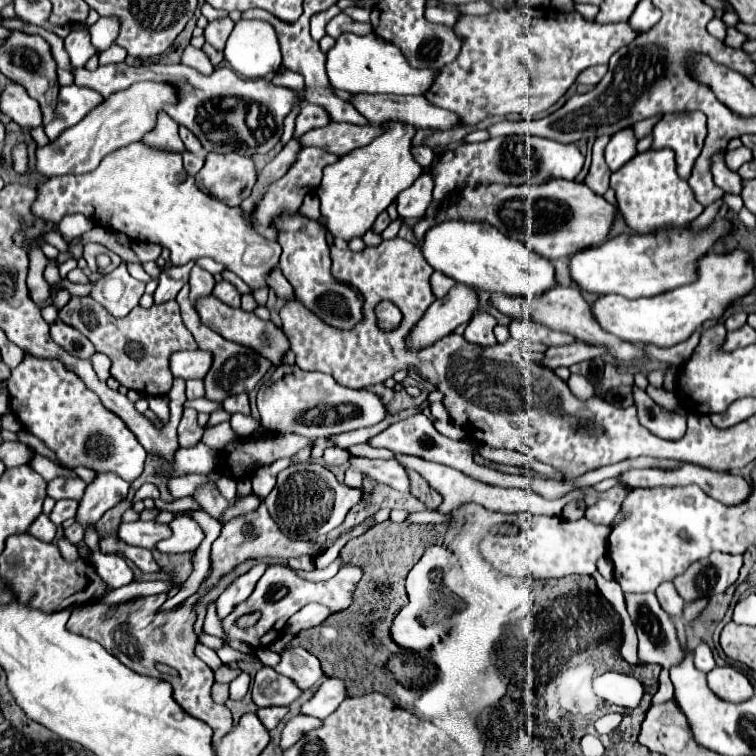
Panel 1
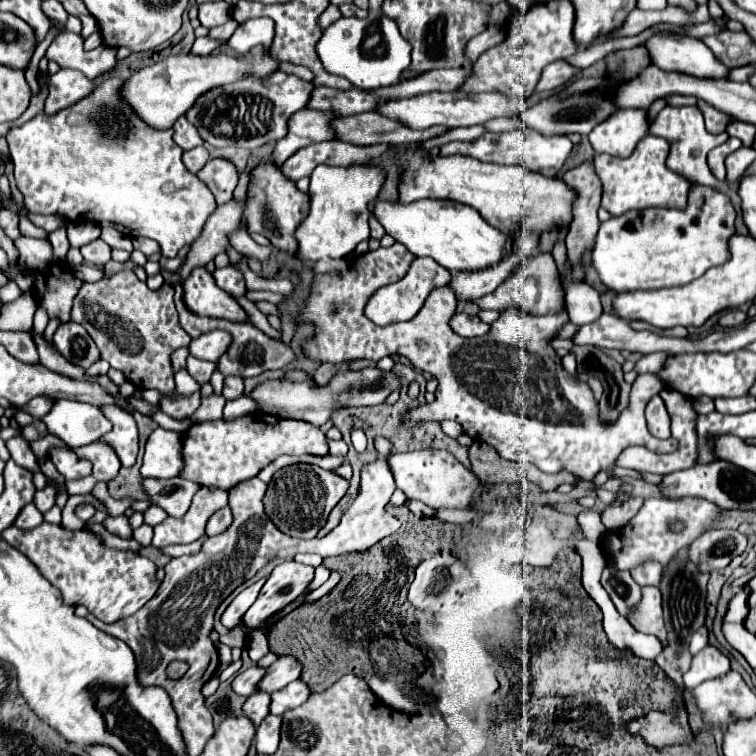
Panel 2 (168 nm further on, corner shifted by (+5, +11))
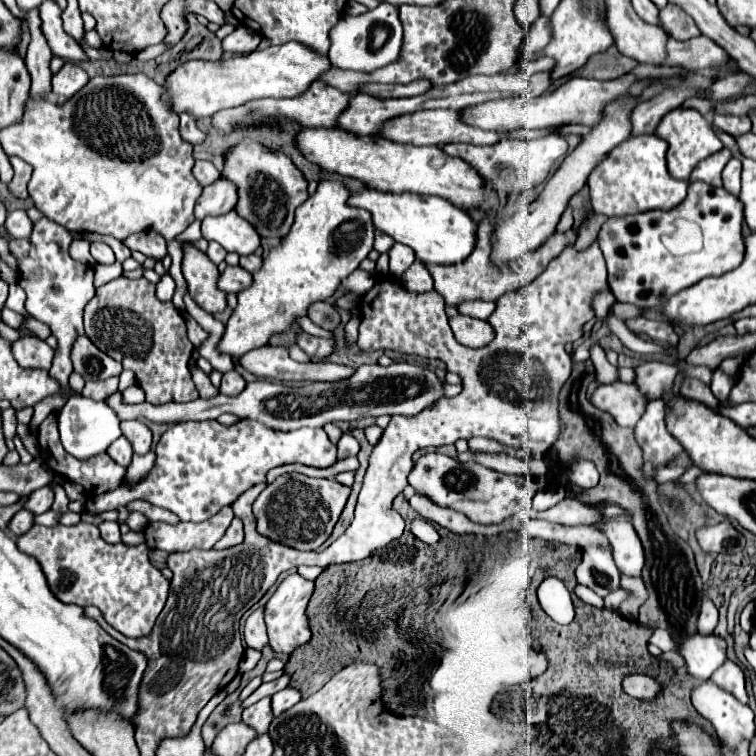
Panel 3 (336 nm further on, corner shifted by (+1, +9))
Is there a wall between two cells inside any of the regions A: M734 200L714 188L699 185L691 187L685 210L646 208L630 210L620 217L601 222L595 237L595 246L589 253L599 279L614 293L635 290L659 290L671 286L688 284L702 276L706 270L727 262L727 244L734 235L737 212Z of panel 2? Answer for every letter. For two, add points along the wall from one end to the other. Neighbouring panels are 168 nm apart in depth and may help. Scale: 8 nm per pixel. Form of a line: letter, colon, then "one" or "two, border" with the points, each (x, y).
A: one

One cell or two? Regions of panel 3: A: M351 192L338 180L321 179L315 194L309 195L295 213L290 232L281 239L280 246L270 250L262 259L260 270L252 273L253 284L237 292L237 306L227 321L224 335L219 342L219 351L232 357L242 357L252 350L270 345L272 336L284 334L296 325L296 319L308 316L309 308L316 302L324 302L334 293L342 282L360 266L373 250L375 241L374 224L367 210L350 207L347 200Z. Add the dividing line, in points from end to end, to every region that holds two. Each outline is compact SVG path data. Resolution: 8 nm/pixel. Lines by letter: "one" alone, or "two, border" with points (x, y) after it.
A: one

